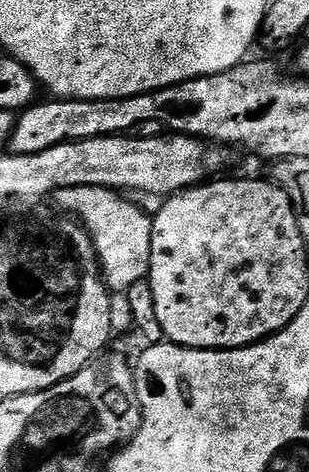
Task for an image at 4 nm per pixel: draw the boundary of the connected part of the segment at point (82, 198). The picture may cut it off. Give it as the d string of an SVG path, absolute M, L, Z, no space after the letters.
M73 187L72 189L59 189L53 194L56 201L63 209L68 209L68 214L74 215L91 234L91 241L95 244L95 254L99 257L101 272L107 282L107 288L112 291L126 291L131 284L144 280L151 267L151 236L153 227L152 218L147 217L143 209L138 209L131 201L126 201L126 196L109 189L97 187Z

